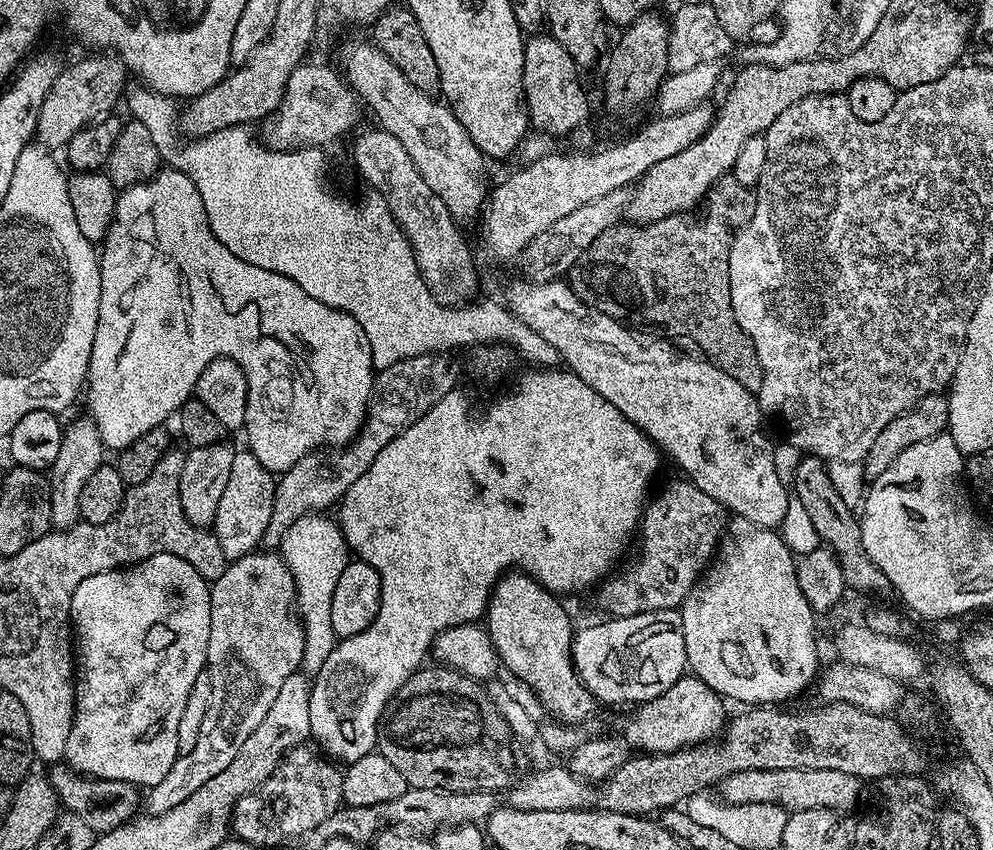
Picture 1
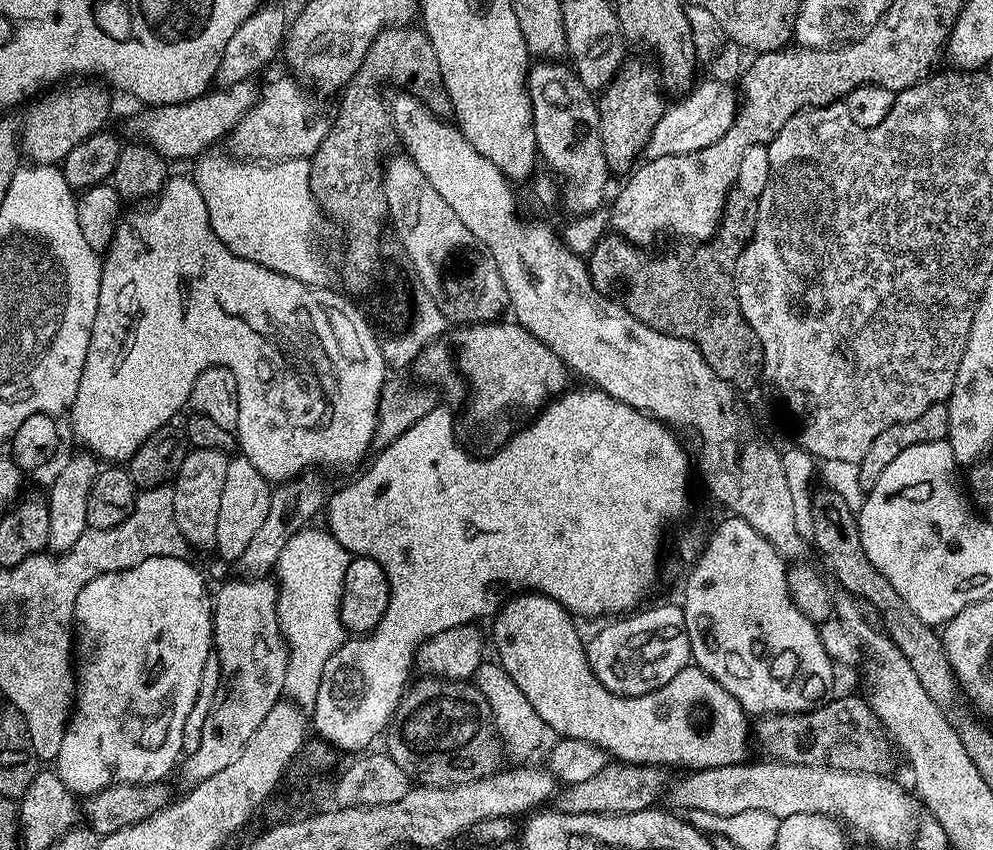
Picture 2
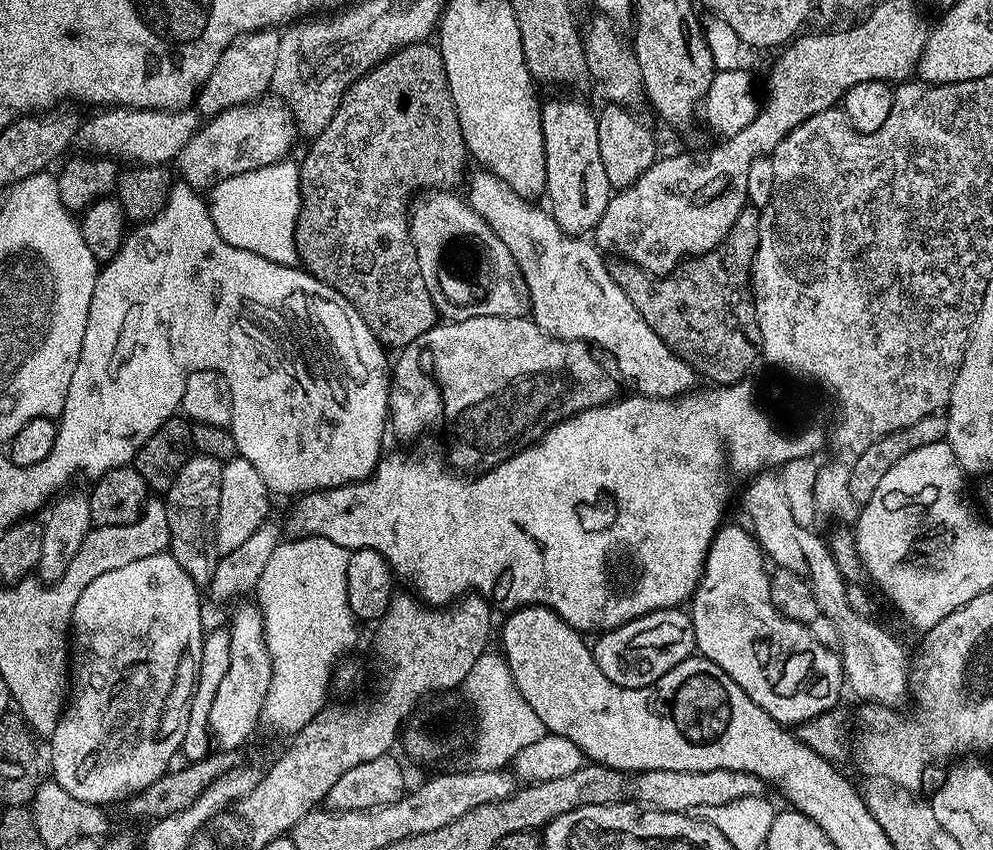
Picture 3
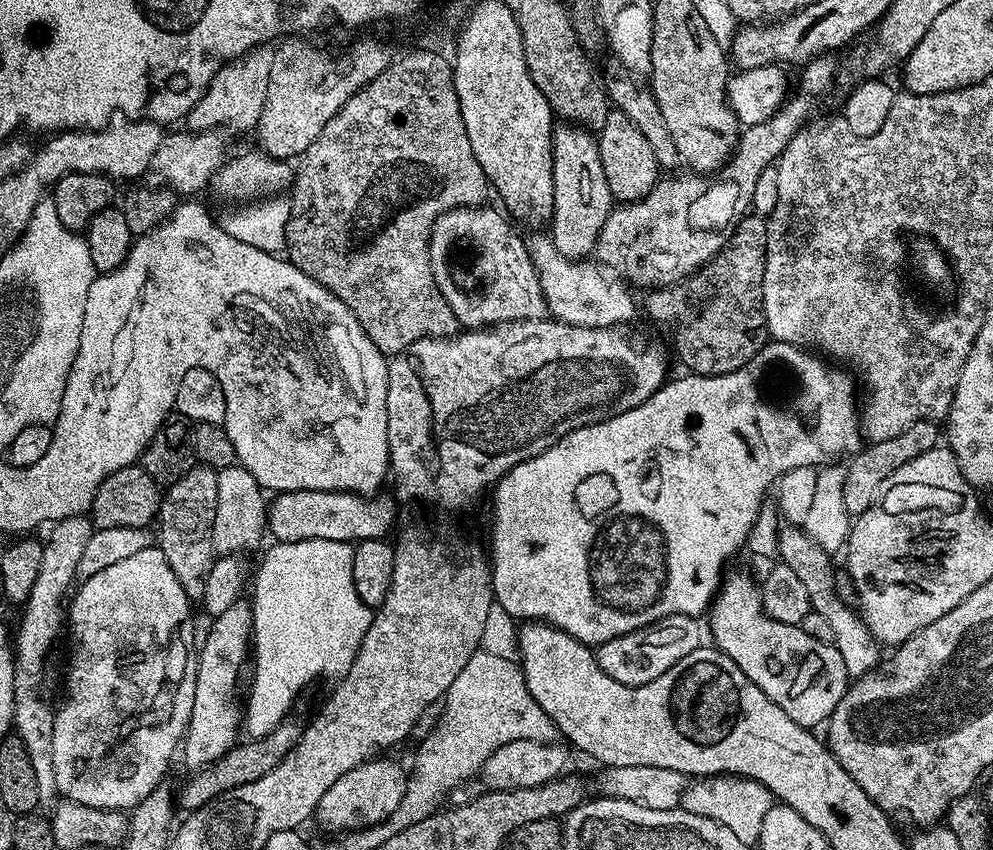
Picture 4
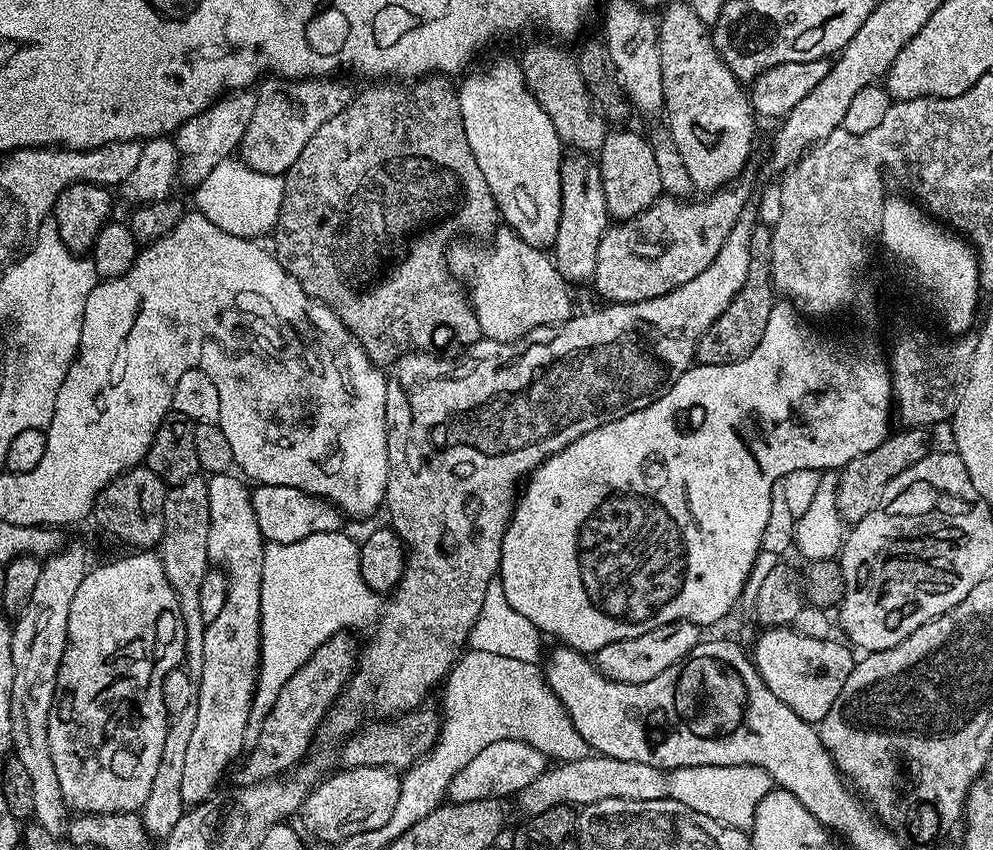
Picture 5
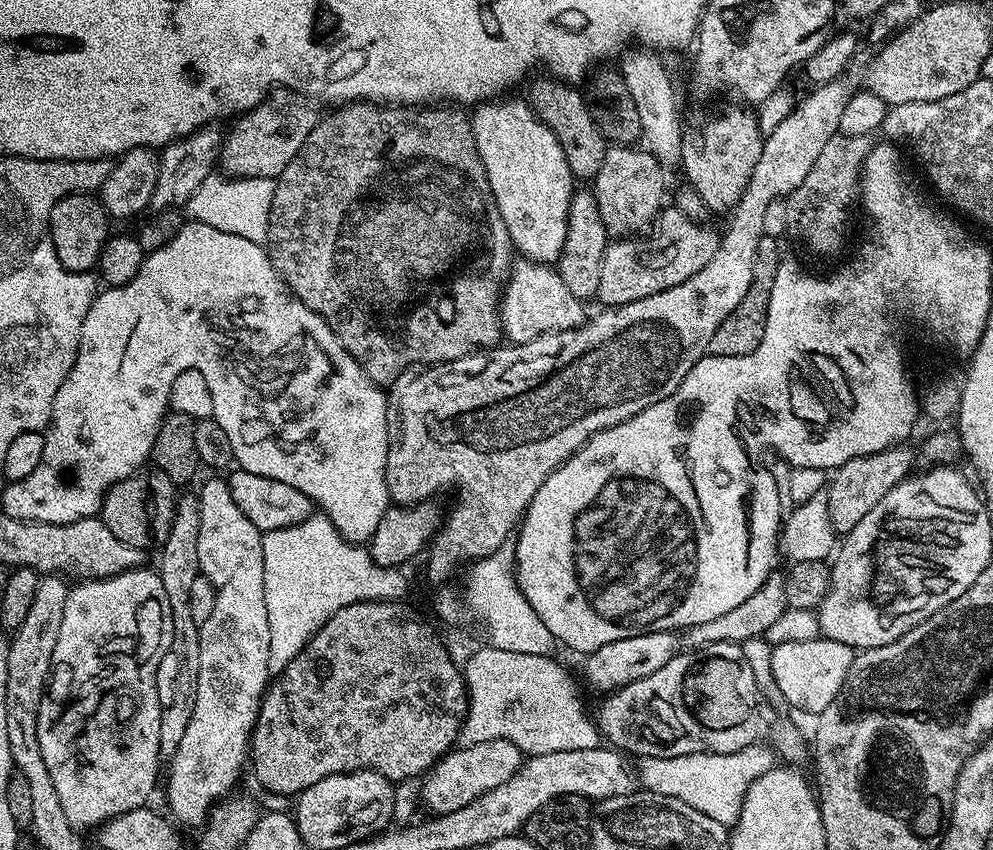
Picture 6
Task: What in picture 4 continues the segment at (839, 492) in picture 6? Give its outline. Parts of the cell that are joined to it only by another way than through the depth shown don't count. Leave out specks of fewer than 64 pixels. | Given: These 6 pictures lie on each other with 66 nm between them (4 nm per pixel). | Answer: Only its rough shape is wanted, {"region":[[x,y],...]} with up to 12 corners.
{"region":[[935,420],[914,422],[886,442],[869,443],[847,465],[845,508],[874,506],[906,462],[937,447]]}

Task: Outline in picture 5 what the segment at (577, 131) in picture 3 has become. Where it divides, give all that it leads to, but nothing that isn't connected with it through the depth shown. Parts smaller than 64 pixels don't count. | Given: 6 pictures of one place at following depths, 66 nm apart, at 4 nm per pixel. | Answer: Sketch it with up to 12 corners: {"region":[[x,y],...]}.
{"region":[[561,159],[562,214],[554,263],[591,281],[609,227],[600,165]]}

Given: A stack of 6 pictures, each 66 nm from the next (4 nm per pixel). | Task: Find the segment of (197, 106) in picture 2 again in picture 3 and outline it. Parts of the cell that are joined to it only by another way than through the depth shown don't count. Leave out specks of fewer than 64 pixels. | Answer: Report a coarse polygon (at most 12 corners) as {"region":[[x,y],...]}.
{"region":[[108,106],[75,147],[128,166],[167,165],[202,124],[192,110]]}

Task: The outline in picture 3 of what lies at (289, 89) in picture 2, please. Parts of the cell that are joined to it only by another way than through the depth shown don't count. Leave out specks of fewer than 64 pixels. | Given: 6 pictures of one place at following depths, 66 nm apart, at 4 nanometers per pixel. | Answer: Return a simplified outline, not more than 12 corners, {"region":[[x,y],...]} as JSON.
{"region":[[268,94],[217,112],[175,156],[197,190],[279,164],[298,137]]}

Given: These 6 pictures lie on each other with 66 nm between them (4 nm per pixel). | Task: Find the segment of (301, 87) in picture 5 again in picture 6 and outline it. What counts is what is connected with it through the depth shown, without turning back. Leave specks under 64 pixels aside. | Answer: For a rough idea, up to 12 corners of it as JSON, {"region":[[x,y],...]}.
{"region":[[265,102],[227,132],[218,168],[275,180],[314,130],[311,103]]}

